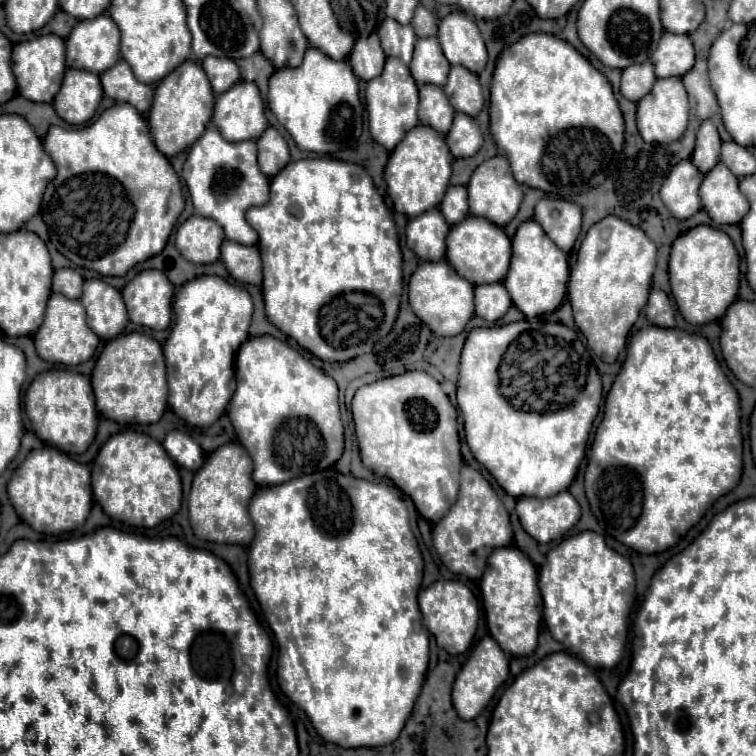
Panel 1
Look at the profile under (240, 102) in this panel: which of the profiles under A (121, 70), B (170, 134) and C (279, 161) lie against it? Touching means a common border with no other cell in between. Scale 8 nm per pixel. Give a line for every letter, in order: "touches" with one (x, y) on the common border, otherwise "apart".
A: apart
B: touches (212, 109)
C: touches (262, 133)

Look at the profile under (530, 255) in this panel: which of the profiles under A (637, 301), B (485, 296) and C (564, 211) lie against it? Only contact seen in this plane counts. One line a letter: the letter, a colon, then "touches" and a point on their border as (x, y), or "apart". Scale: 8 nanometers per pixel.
A: touches (567, 284)
B: touches (508, 293)
C: touches (549, 237)

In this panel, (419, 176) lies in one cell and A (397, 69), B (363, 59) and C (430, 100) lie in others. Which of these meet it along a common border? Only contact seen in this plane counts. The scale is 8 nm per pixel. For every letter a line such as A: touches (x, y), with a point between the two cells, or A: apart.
A: touches (403, 138)
B: apart
C: touches (432, 128)

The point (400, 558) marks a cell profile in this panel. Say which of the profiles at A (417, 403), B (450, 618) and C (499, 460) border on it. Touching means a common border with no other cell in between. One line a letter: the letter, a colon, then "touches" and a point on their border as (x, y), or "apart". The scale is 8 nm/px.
A: touches (391, 483)
B: touches (421, 613)
C: apart

